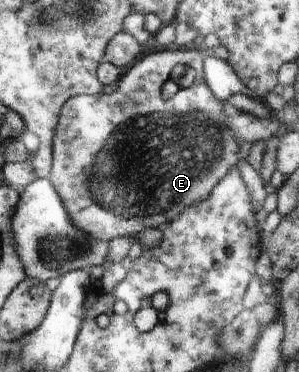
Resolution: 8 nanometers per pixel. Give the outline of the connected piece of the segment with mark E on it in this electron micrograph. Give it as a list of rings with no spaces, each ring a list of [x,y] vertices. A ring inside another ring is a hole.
[[[199,47],[155,51],[155,55],[145,55],[133,63],[111,95],[77,94],[63,104],[52,141],[49,179],[66,203],[75,225],[93,239],[109,241],[113,237],[137,235],[145,227],[159,227],[167,219],[175,217],[179,209],[207,197],[207,193],[211,193],[229,169],[238,165],[235,115],[227,103],[211,93],[203,79],[205,54]],[[178,64],[195,69],[195,80],[188,88],[179,87],[173,99],[163,99],[163,83],[171,77],[173,67]],[[225,117],[233,117],[231,131]]]

